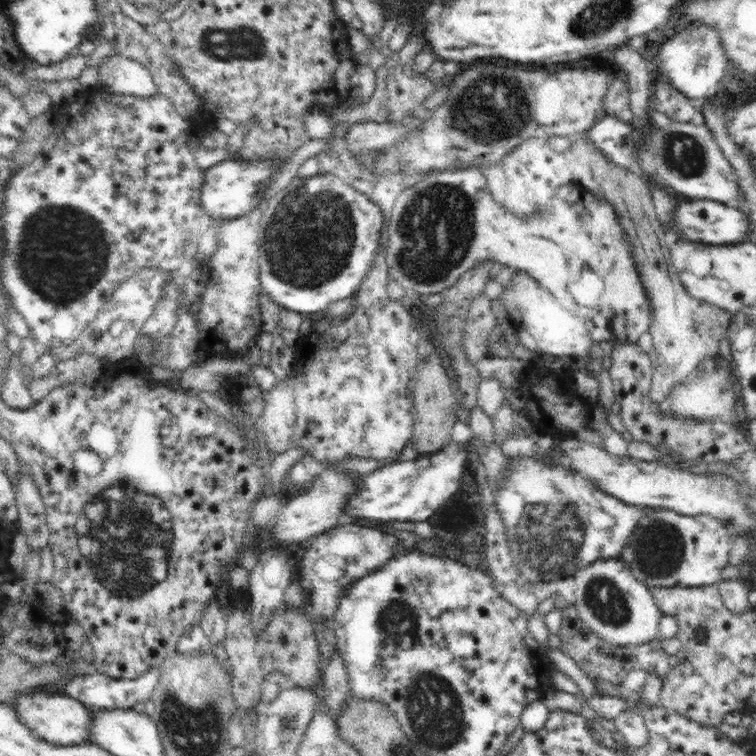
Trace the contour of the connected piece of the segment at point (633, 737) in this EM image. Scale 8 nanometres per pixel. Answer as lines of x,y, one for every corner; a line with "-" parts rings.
634,709
623,710
609,724
624,738
624,747
640,747
649,741
649,730
640,712

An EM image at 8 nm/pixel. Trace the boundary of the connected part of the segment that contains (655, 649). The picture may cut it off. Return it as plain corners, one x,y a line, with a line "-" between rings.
659,638
644,644
636,644
631,652
637,667
644,669
647,673
655,672
661,678
665,678
671,667
668,661
669,654
661,646

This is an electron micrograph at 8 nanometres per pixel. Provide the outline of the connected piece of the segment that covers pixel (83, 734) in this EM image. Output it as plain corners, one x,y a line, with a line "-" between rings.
53,689
52,694
28,692
24,696
18,696
14,700
12,708
16,710
20,722
24,722
24,726
28,726
36,734
36,737
42,738
46,742
70,746
70,744
80,744
84,740
89,740
93,708
66,695
54,696

